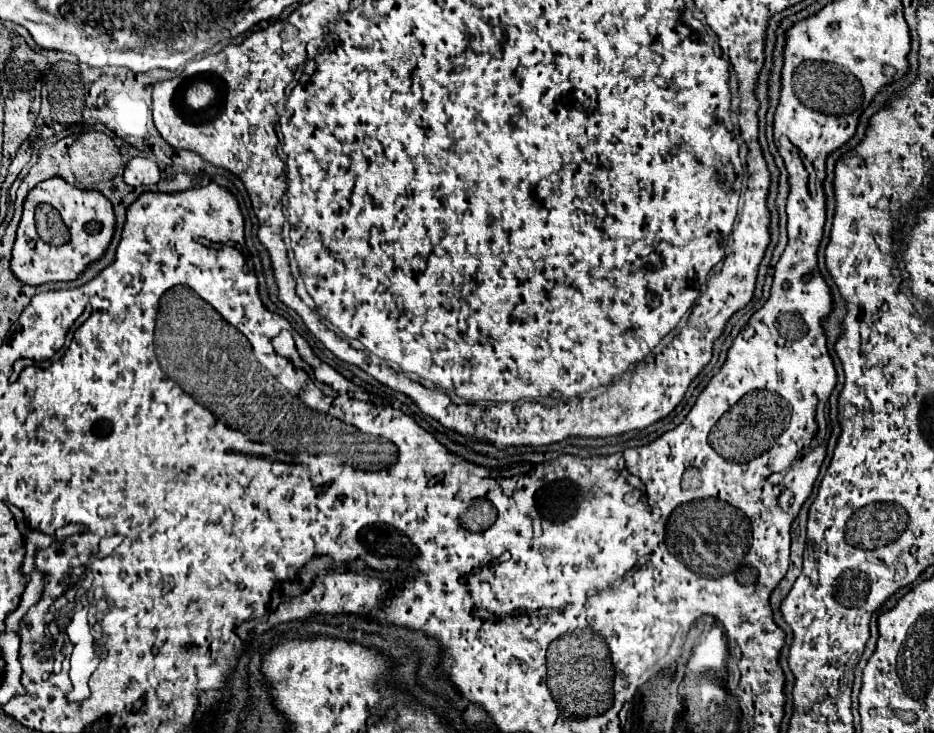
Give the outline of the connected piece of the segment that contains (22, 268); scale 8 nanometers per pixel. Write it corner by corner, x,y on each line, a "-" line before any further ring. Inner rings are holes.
62,178
44,180
26,198
24,214
12,250
12,272
18,280
30,286
38,286
46,282
72,282
92,262
104,256
114,236
114,228
116,228
116,218
112,204
106,196
94,190
80,190
76,186
70,186
-
40,202
48,202
50,206
56,206
56,210
60,210
60,216
64,218
72,236
66,246
48,246
46,242
40,242
40,236
36,234
36,226
32,226
32,210
36,210

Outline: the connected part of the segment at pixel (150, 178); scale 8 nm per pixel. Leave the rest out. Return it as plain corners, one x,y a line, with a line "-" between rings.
132,158
124,168
124,182
130,186
150,186
160,180
156,162
148,158

